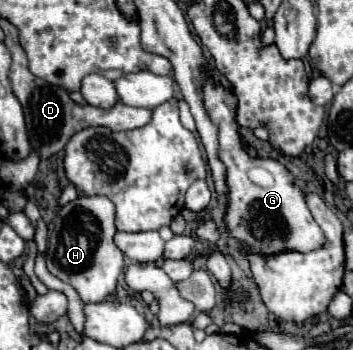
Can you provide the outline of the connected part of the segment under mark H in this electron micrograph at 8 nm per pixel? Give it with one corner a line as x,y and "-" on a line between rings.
80,196
60,208
60,220
54,220
46,266
50,274
76,288
82,302
102,302
116,290
118,276
124,270
124,254
114,244
116,206
106,196

